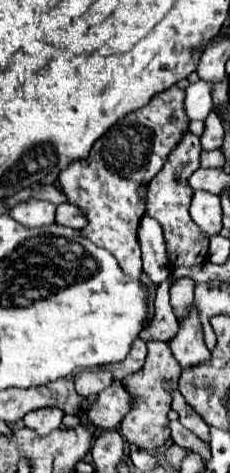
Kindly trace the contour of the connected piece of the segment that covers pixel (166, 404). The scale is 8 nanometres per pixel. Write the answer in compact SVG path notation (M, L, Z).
M147 342L147 348L149 348L149 354L147 354L143 368L127 376L127 380L123 382L123 386L137 398L137 406L125 416L123 434L129 444L137 444L143 450L153 450L165 444L169 438L167 412L171 410L171 396L163 388L163 380L167 378L167 374L181 374L181 366L175 360L167 342Z

